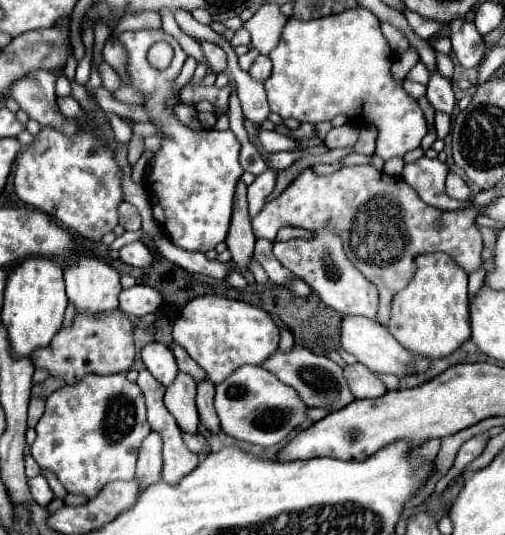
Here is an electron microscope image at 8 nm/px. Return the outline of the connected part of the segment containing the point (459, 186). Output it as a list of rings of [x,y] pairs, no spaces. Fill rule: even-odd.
[[[449,171],[449,175],[447,175],[447,195],[451,199],[457,199],[457,201],[467,201],[469,195],[471,195],[471,189],[459,175]]]

